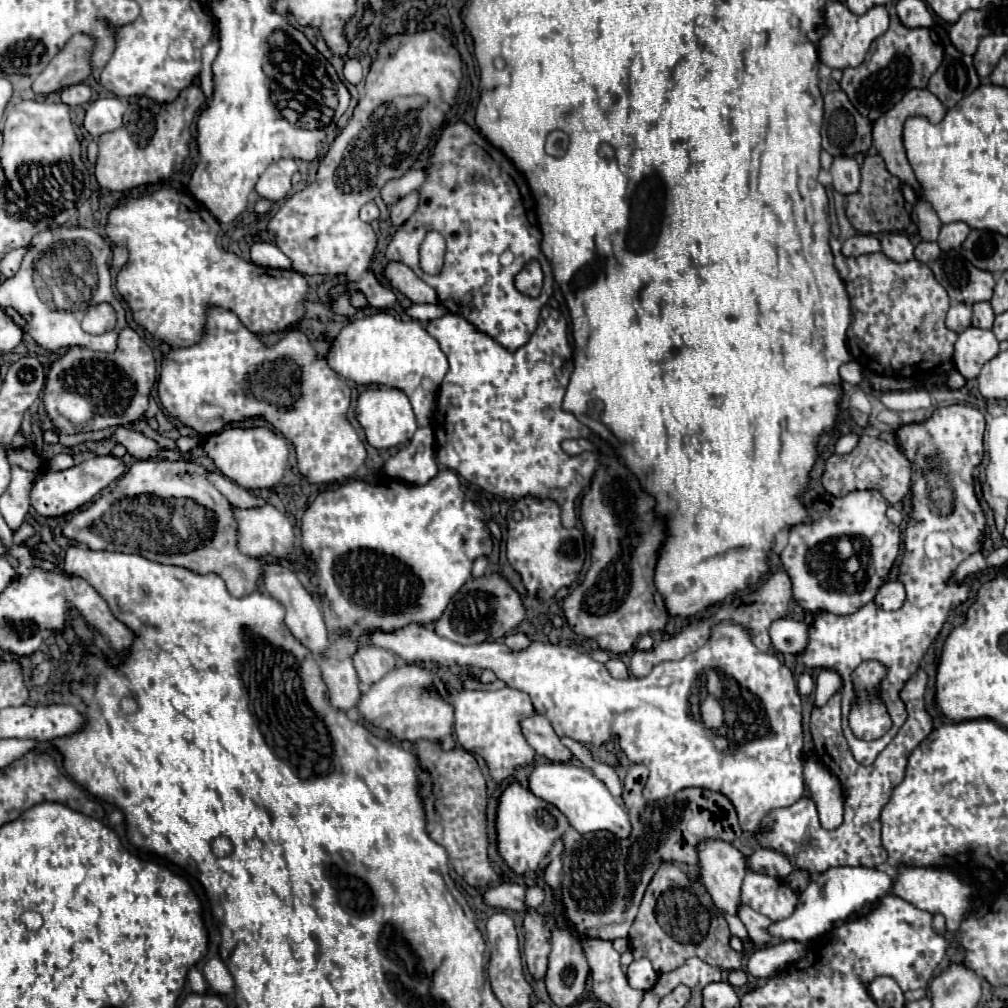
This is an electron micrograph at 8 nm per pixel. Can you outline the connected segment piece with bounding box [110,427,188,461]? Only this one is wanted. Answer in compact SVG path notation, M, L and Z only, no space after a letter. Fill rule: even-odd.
M118 427L112 433L110 439L114 443L122 443L134 459L166 459L166 461L184 461L184 459L188 459L180 451L160 447L154 439L148 439L146 435L142 435L138 431L132 431L132 429L126 429L126 427Z

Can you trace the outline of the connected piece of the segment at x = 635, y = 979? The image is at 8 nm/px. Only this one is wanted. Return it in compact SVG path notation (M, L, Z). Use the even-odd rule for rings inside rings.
M638 959L638 961L632 961L628 965L628 983L634 987L634 989L640 989L640 991L648 991L654 987L654 983L658 981L658 973L652 969L652 963L648 959Z

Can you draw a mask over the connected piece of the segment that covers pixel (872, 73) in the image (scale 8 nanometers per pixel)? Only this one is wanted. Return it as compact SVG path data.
M892 13L888 31L872 41L864 63L842 71L840 87L862 117L876 121L894 103L898 103L904 93L928 85L928 79L942 63L942 53L944 49L934 29L908 29L902 25L900 17Z

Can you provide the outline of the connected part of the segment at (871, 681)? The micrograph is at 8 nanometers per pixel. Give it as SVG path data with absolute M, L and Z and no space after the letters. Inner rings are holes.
M880 661L860 663L852 673L856 701L850 707L848 723L858 739L870 741L882 737L892 721L880 697L880 685L886 677L886 667Z

